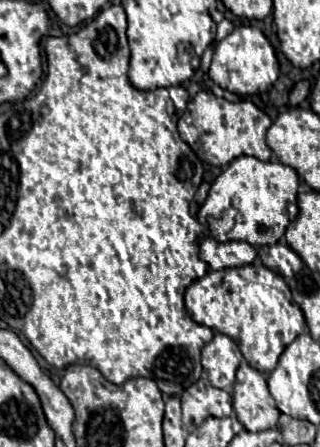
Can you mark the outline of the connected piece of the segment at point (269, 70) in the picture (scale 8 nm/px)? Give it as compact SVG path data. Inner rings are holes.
M251 25L235 27L215 49L213 61L209 67L209 77L221 89L227 89L237 95L255 95L267 91L279 77L279 63L273 45L261 33L261 29Z

